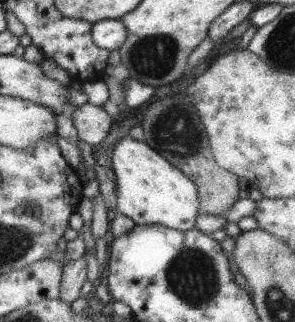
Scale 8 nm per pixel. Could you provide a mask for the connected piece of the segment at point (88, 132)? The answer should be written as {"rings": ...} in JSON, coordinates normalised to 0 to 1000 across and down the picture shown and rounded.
{"rings":[[[295,317],[254,335],[244,376],[264,407],[264,422],[315,457],[329,444],[349,444],[376,407],[376,382],[386,373],[346,329],[308,326]]]}

